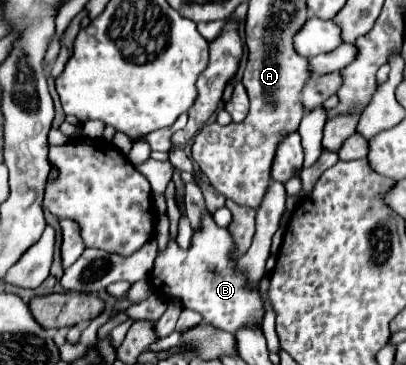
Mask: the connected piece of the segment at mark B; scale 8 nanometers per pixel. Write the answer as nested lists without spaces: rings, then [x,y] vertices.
[[[211,214],[201,216],[199,228],[193,230],[191,246],[181,248],[177,240],[169,238],[167,248],[157,252],[155,268],[151,280],[155,290],[159,290],[167,300],[175,300],[185,308],[197,310],[203,316],[205,324],[213,324],[225,332],[235,334],[243,326],[263,326],[263,298],[259,284],[251,286],[243,274],[239,274],[237,260],[233,258],[235,240],[227,228],[221,228],[213,222]]]

